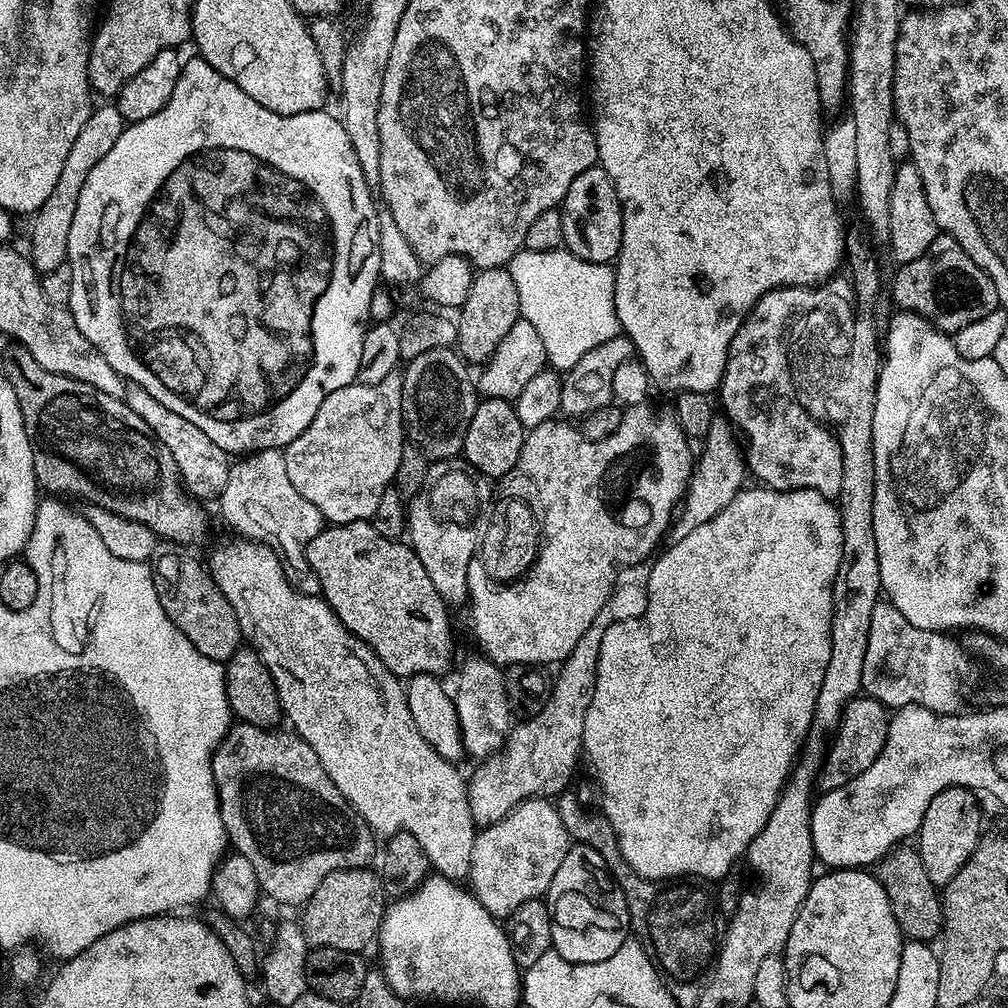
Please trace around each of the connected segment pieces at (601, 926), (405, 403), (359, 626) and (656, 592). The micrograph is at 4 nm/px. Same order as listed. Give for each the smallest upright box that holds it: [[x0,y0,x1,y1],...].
[[546,843,630,964],[402,347,478,462],[308,520,452,678],[583,486,842,882]]

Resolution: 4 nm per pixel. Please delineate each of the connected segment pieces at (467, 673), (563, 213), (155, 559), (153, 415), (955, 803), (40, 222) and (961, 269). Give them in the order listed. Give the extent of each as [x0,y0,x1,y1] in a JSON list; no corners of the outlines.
[[454,654,510,762],[559,166,624,264],[150,540,242,662],[122,383,230,502],[916,787,982,888],[30,102,126,274],[892,234,1000,334]]

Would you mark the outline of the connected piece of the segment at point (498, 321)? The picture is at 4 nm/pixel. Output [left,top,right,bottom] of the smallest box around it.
[455,267,521,366]

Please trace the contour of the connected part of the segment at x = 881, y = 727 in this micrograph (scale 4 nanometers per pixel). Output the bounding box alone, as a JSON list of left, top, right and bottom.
[818,694,889,790]

